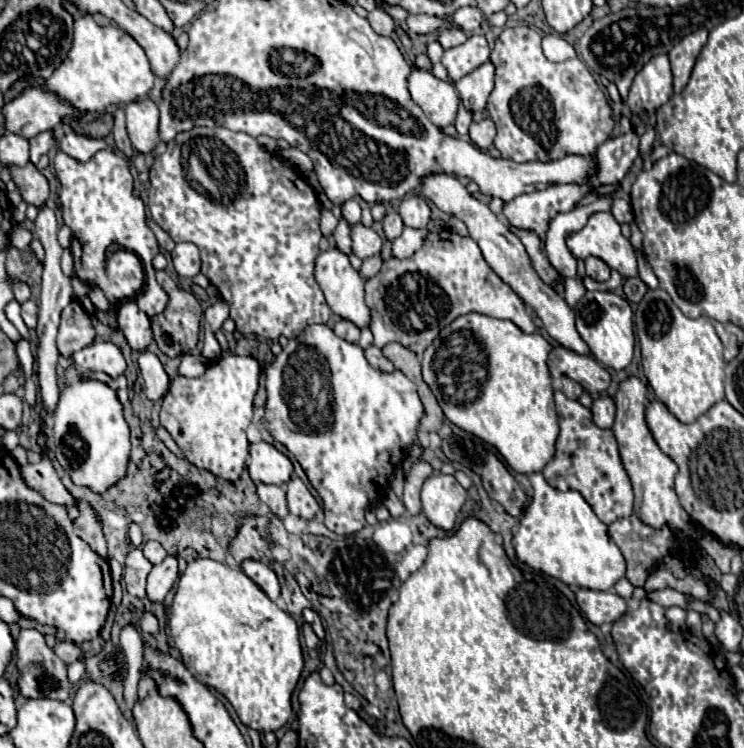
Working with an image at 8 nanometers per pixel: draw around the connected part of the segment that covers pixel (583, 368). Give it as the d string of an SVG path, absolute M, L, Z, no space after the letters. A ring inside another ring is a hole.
M560 349L550 352L548 367L552 377L568 375L578 381L588 393L602 393L610 385L610 373L592 357L574 353L570 349Z

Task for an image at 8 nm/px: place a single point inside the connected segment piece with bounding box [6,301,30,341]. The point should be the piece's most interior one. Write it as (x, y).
(12, 309)

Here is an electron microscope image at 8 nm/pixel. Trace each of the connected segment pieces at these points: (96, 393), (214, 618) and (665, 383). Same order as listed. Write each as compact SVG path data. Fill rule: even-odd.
M72 365L66 369L66 387L54 413L54 455L76 485L84 485L94 493L104 493L126 475L130 459L130 429L122 413L122 403L114 389L100 381L80 381L80 371Z
M196 559L192 563L188 563L186 571L180 575L180 581L178 581L178 587L176 587L176 593L174 593L174 601L172 601L172 609L170 609L170 629L172 629L172 635L174 635L174 641L176 641L176 647L180 649L182 653L182 659L186 663L186 667L202 681L206 683L208 687L214 687L218 693L222 693L234 707L236 715L240 717L240 721L246 725L246 727L252 727L256 731L278 731L280 727L284 727L284 723L288 721L288 717L292 715L292 691L300 679L300 673L302 673L302 667L304 667L304 657L302 657L302 649L300 649L300 633L298 633L298 625L296 621L286 613L282 611L276 603L272 603L268 599L268 595L242 571L234 571L230 569L228 565L220 563L220 561L214 561L214 559Z
M648 289L644 299L638 303L634 313L636 333L642 349L642 367L648 383L652 385L656 397L670 409L670 413L682 423L694 423L700 415L704 415L714 403L724 399L724 357L722 357L722 341L718 339L712 319L708 317L686 317L670 299L664 289Z

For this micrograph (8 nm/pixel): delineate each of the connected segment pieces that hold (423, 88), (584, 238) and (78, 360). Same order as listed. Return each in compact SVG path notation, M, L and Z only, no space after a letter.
M412 69L408 77L408 89L412 99L428 115L428 119L436 123L436 127L446 127L454 123L460 107L460 97L454 85L436 79L430 71Z
M592 213L586 221L586 225L580 231L574 231L566 237L566 247L576 259L586 259L590 255L602 259L610 269L616 269L622 277L636 277L636 253L630 245L630 241L620 233L620 225L612 217L612 213Z
M96 339L92 345L74 353L72 359L74 359L74 365L82 371L86 371L86 369L100 371L114 379L126 371L126 361L124 361L120 349L114 343L108 343L102 339Z

